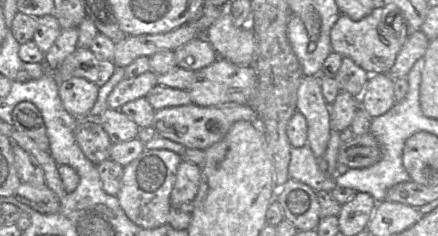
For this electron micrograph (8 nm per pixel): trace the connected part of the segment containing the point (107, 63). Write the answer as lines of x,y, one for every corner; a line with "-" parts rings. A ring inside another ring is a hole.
77,47
52,72
59,81
82,77
99,87
110,78
115,67
112,60
96,56
89,48

